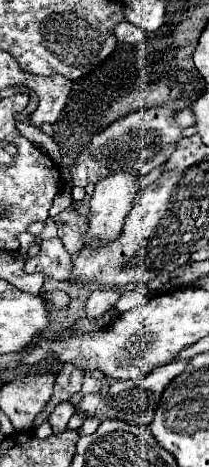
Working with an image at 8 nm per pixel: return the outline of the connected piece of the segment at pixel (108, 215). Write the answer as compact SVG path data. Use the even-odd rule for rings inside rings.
M115 171L113 175L97 181L87 209L89 231L85 235L85 243L95 239L115 239L123 229L123 221L137 197L137 191L141 191L139 177L131 171Z

